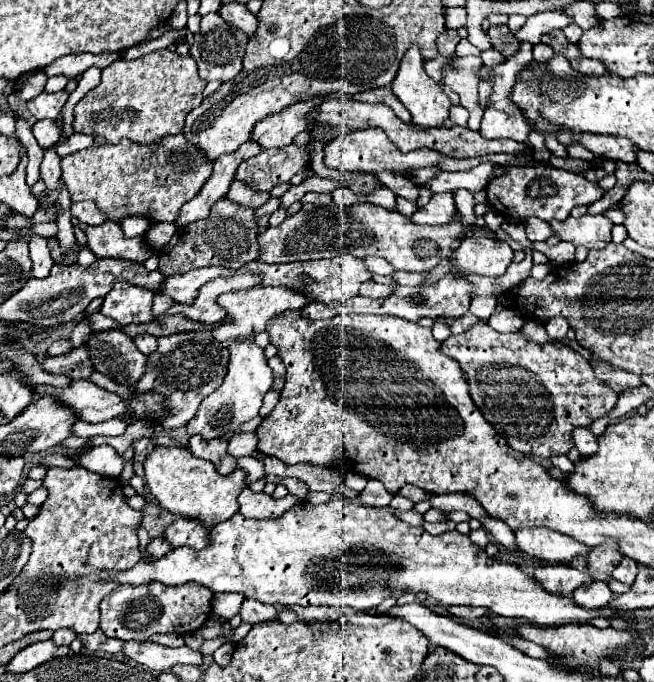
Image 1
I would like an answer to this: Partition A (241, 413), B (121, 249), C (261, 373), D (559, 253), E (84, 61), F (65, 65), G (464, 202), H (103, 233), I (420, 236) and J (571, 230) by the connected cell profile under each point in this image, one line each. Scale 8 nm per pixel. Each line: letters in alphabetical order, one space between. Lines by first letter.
A C
B H
D
E F
G
I
J

